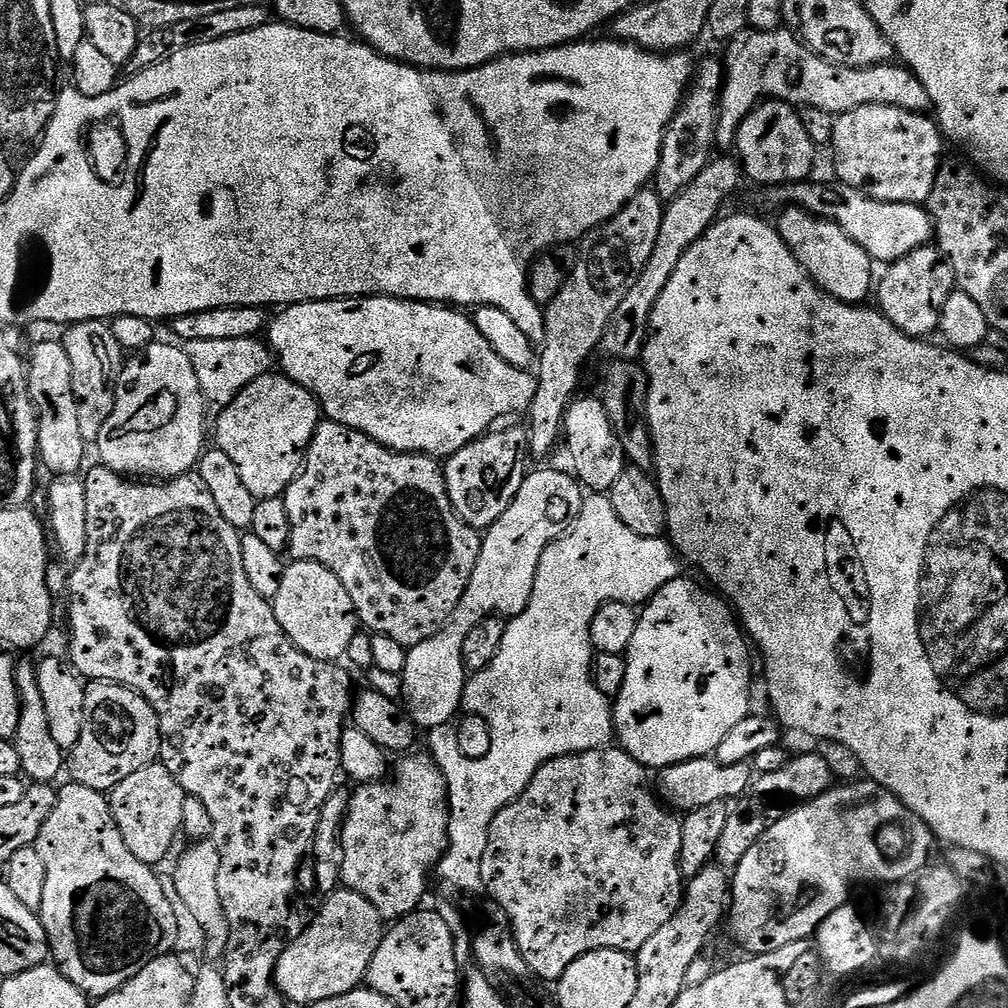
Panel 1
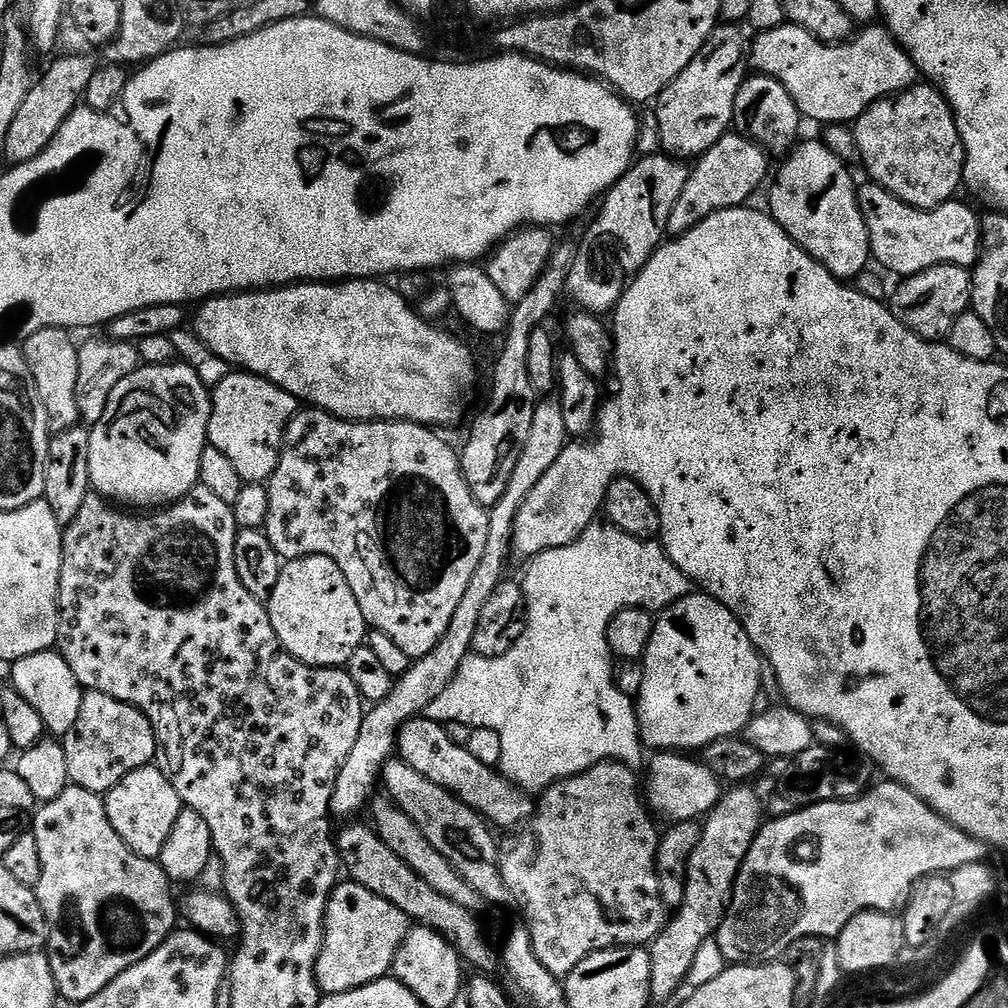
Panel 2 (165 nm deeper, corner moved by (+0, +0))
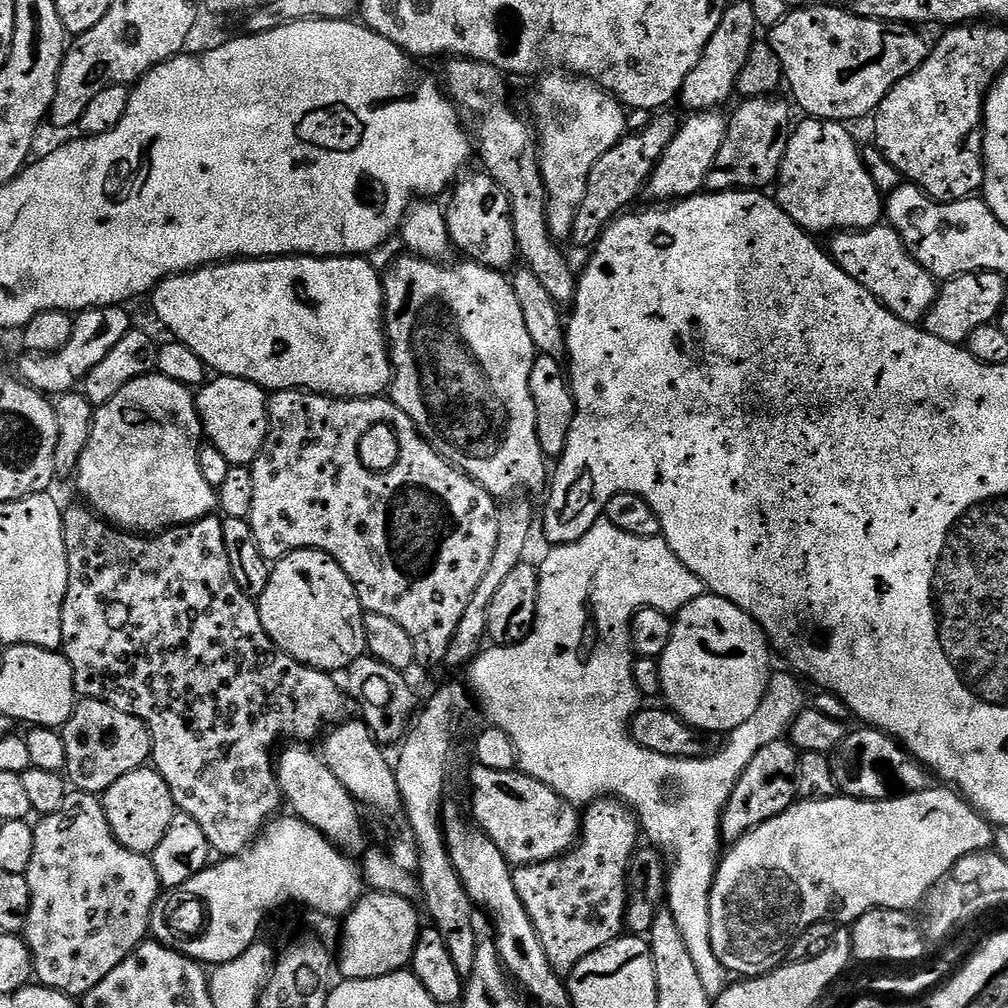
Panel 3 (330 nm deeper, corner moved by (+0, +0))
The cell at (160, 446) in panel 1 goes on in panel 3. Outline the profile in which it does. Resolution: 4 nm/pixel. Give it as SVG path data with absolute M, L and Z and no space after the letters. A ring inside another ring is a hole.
M149 374L142 378L134 378L134 382L126 382L110 402L99 405L95 409L92 418L92 429L90 438L84 447L84 453L80 455L80 465L74 477L74 484L80 487L80 492L85 496L87 503L109 524L121 529L127 530L132 534L156 534L161 530L169 528L178 528L194 523L204 516L211 516L217 511L216 489L202 478L202 470L198 470L198 454L202 443L202 425L200 423L200 412L196 408L196 396L193 389L182 386L178 382L170 382L170 378L159 374Z

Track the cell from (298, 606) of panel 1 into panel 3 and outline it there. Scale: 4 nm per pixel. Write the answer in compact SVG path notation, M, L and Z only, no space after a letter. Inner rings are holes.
M300 548L275 561L266 590L258 597L258 607L268 637L305 668L340 674L365 655L364 607L342 566L325 552Z

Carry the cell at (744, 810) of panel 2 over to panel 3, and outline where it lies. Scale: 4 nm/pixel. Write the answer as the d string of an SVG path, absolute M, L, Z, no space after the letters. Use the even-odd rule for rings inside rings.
M781 738L762 746L758 754L754 754L750 766L742 770L742 778L734 786L734 794L724 807L720 816L720 834L725 841L735 842L743 838L747 832L757 828L762 822L782 814L790 805L798 800L798 769L802 764L802 756L792 745L791 739Z

